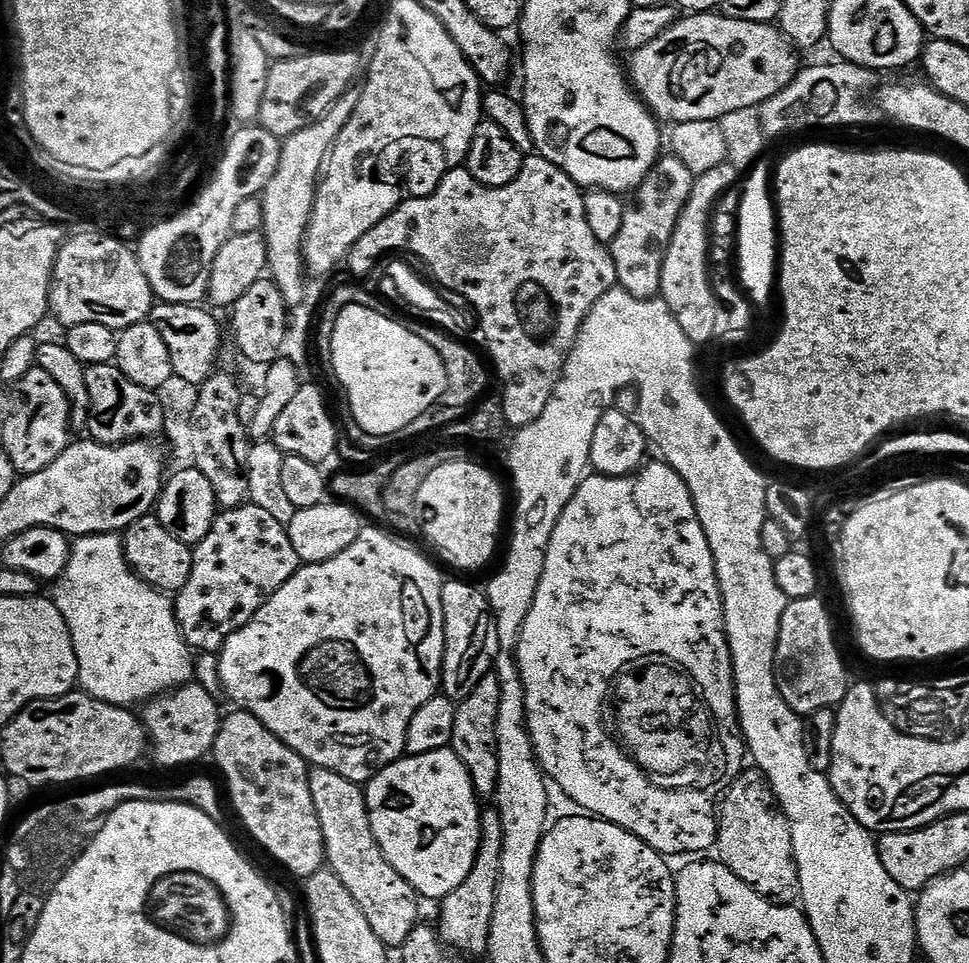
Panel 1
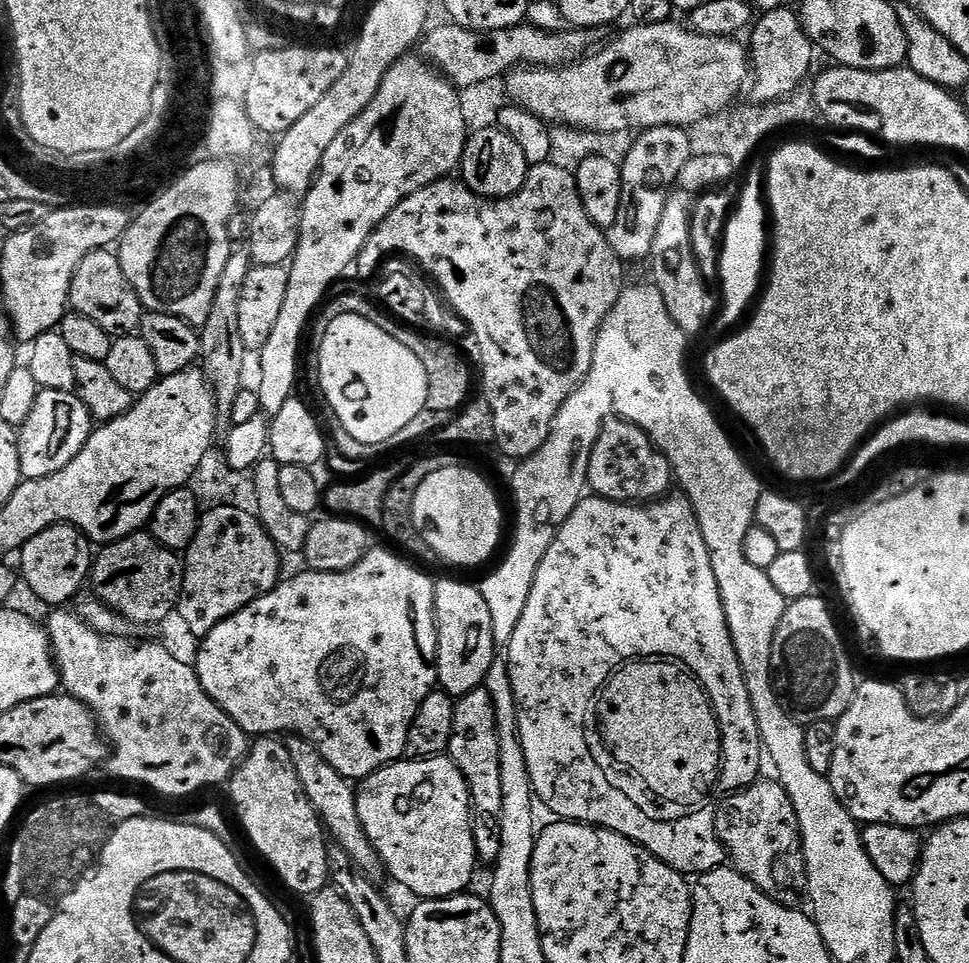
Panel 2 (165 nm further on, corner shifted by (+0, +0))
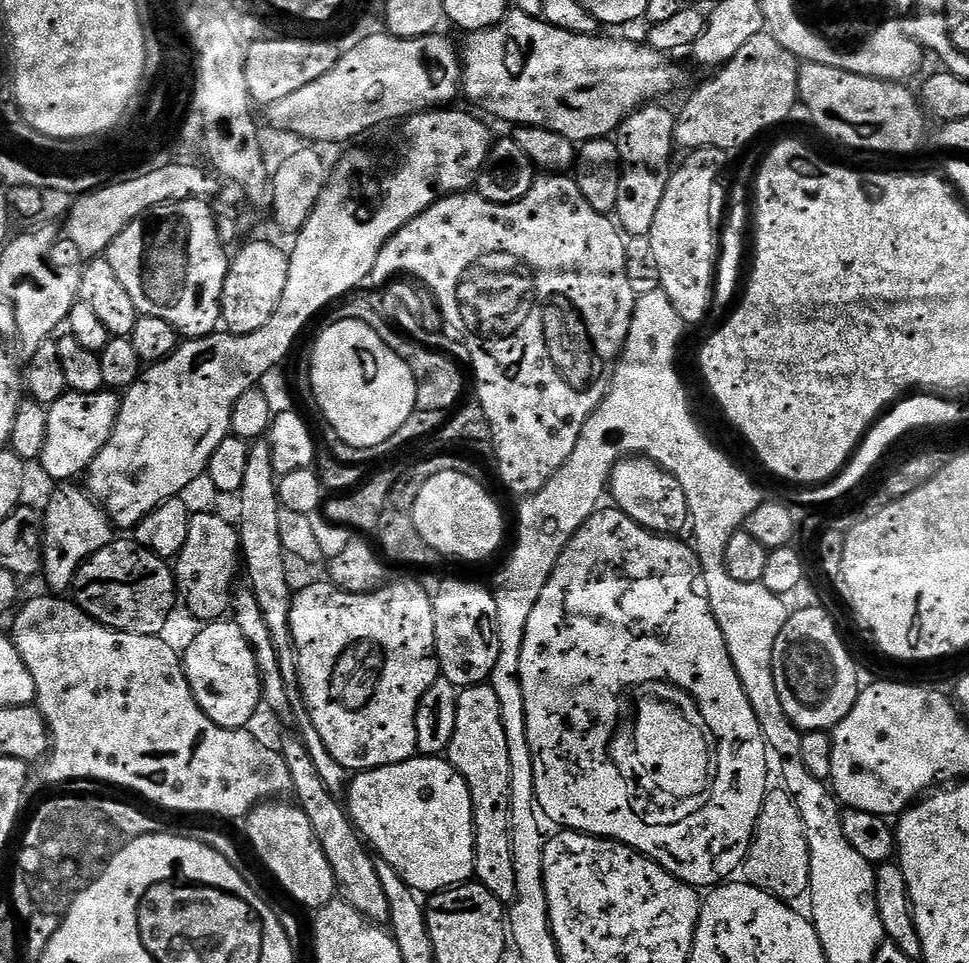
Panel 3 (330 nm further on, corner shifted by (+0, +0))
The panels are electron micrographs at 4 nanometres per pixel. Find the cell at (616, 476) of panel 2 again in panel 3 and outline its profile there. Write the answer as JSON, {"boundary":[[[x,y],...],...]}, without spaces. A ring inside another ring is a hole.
{"boundary":[[[625,457],[620,460],[611,472],[608,494],[610,498],[612,496],[615,507],[649,532],[678,536],[689,527],[689,504],[682,484],[648,457]]]}

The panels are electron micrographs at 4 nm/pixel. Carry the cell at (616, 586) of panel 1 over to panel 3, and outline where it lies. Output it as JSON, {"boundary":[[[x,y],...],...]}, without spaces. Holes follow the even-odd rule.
{"boundary":[[[604,506],[596,511],[574,534],[574,538],[570,538],[542,594],[538,594],[530,622],[526,622],[526,638],[522,642],[520,685],[539,811],[563,829],[617,840],[634,850],[652,853],[667,864],[679,880],[688,884],[695,881],[700,885],[731,872],[747,847],[748,832],[751,832],[752,820],[756,820],[760,796],[764,796],[764,735],[758,726],[754,706],[750,706],[750,698],[746,698],[746,690],[742,690],[726,638],[708,605],[708,597],[698,591],[695,547],[691,543],[683,544],[682,540],[649,532],[615,506]],[[588,732],[608,733],[605,736],[588,736]]]}

